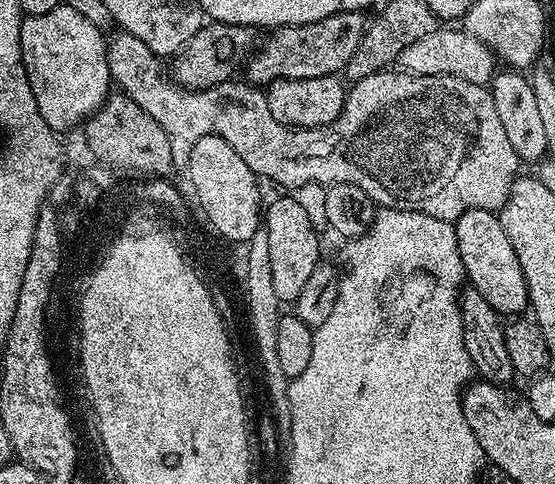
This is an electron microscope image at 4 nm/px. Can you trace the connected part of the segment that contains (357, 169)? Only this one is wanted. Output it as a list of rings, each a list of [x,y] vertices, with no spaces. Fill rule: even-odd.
[[[120,30],[107,45],[108,69],[118,88],[120,84],[119,91],[146,110],[173,141],[191,142],[207,136],[222,138],[222,142],[234,146],[242,162],[250,166],[257,178],[265,176],[281,184],[284,190],[295,190],[308,183],[327,186],[350,182],[350,186],[366,190],[372,203],[380,208],[421,212],[434,220],[455,222],[466,210],[499,210],[508,201],[512,183],[522,168],[514,146],[506,139],[491,91],[483,84],[471,84],[457,76],[416,76],[403,70],[375,72],[347,89],[342,114],[338,114],[334,122],[317,128],[290,128],[270,114],[263,87],[233,78],[212,88],[183,88],[160,73],[161,57],[152,52],[142,38]]]

